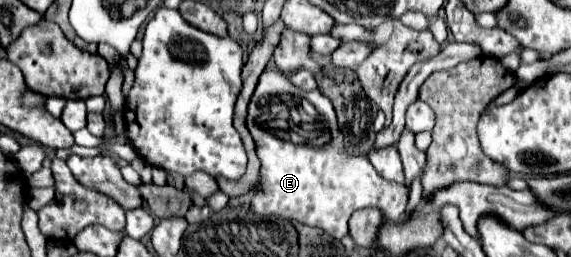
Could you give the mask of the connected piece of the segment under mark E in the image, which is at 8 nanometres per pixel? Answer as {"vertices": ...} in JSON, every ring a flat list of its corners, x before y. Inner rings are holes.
{"vertices":[[267,69,263,71,261,79,259,79,259,87,255,89,253,93,253,99,249,103,249,115,247,115,247,127,251,129,253,133,253,139,255,139,255,145,257,145,257,155,261,159,261,181,257,185,257,195,251,203,251,211,267,221,271,219,295,219,299,223,305,223,305,225,311,225,311,227,317,227,317,229,323,229,325,233,329,233,333,239,341,239,349,233,347,229,347,221,349,217,357,211,357,209,365,209,365,207,379,207,385,215,385,219,393,219,393,221,399,221,403,215,405,215,405,207,407,207,407,197,409,197,409,189,405,189,405,185,399,185,399,183,393,183,393,181,385,181,383,177,377,175,377,171,373,169,373,165,369,163,367,157,353,157,345,151,343,147,343,135,337,127,337,117,335,117,335,111,333,111,333,105,331,101,319,91,299,91,297,87,293,87,289,81,287,81,287,75,283,75,281,71,277,69],[281,93,293,93,293,95,299,95,303,99,311,99,311,105,315,105,315,109,319,111,319,115,323,115,323,119,327,119,327,129,331,133,331,143,321,147,321,149,311,149,311,147,303,147,303,145,293,145,289,141,283,141,279,139,275,134,265,131,259,126,259,123,255,123,255,119,259,119,259,109,261,109,261,99,263,97,269,97,269,95,281,95]]}

